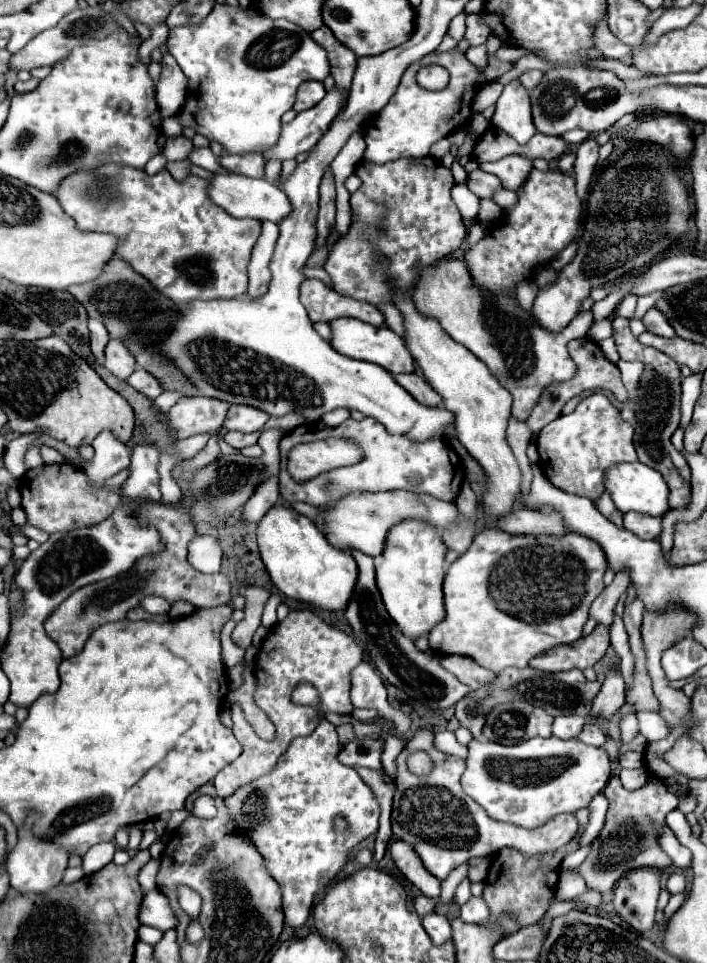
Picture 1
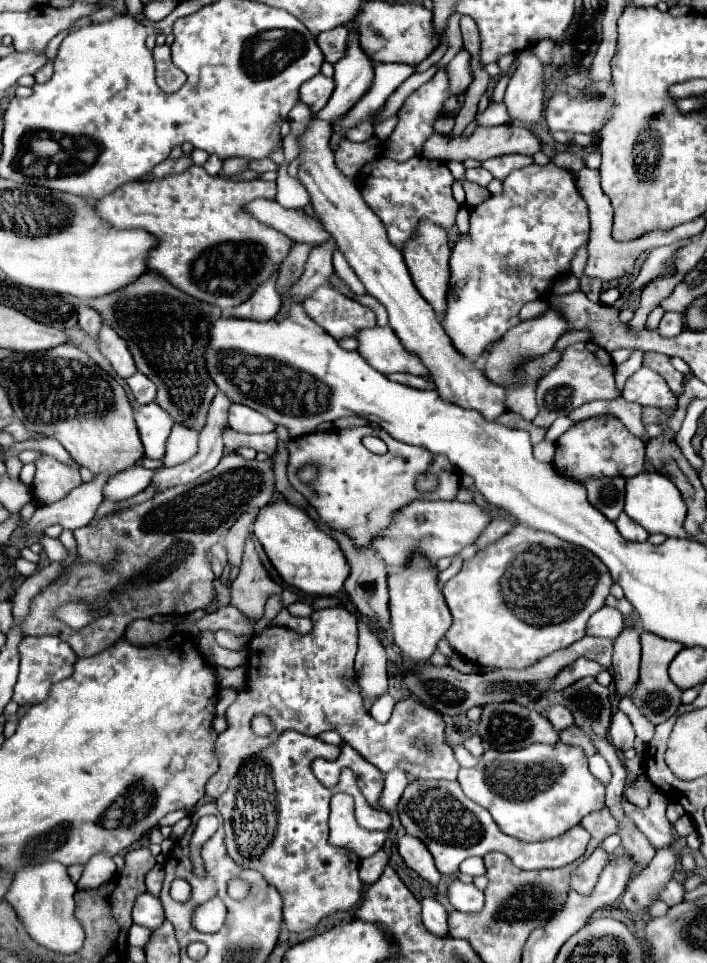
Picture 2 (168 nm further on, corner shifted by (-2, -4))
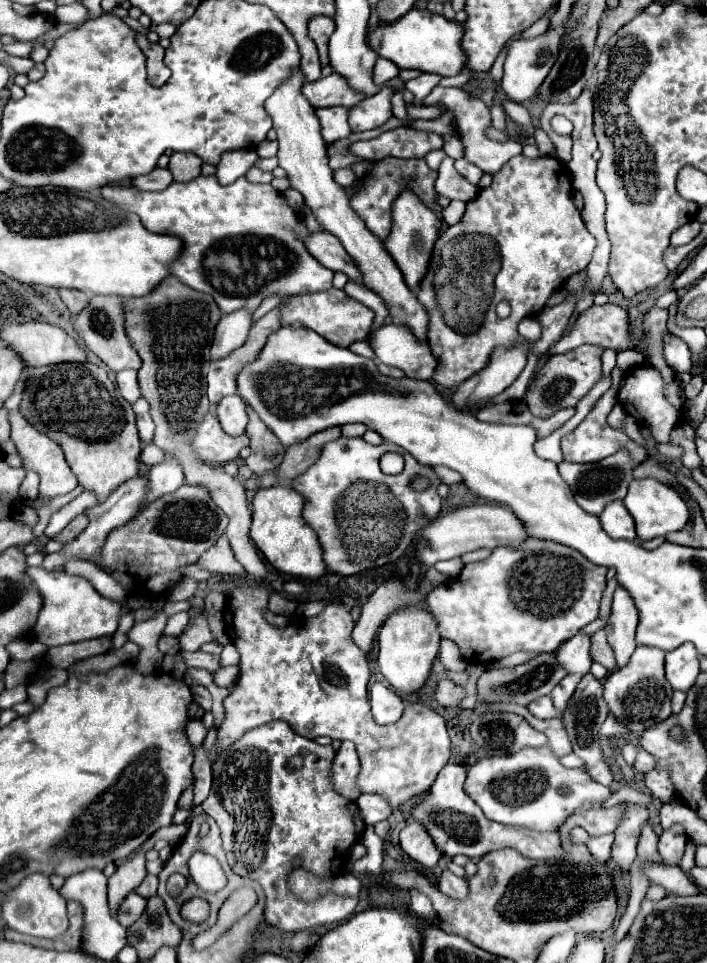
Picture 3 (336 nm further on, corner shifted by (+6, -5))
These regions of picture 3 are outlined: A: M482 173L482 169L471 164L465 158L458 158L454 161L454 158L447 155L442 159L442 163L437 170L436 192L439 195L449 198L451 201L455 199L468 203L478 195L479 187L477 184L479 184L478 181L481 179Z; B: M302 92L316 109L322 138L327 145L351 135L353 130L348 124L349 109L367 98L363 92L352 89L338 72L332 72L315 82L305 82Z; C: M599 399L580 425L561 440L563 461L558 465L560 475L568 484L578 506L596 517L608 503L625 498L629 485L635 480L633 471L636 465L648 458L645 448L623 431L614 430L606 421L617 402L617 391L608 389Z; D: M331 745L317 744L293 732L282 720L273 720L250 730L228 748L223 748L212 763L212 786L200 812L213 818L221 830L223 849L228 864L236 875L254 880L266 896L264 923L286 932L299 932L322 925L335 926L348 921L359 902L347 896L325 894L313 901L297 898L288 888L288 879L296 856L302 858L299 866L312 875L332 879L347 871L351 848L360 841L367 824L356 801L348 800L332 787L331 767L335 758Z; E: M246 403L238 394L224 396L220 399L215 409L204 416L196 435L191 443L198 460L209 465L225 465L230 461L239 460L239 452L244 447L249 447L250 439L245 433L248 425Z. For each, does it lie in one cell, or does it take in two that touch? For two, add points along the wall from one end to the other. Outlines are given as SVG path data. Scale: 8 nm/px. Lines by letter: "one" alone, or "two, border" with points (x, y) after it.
A: two, border (455, 161), (455, 169), (476, 185)
B: two, border (316, 109), (331, 105), (344, 105), (348, 109)
C: two, border (563, 461), (598, 461), (623, 447), (637, 463)
D: one
E: two, border (213, 411), (220, 426), (225, 431), (231, 435), (244, 433)

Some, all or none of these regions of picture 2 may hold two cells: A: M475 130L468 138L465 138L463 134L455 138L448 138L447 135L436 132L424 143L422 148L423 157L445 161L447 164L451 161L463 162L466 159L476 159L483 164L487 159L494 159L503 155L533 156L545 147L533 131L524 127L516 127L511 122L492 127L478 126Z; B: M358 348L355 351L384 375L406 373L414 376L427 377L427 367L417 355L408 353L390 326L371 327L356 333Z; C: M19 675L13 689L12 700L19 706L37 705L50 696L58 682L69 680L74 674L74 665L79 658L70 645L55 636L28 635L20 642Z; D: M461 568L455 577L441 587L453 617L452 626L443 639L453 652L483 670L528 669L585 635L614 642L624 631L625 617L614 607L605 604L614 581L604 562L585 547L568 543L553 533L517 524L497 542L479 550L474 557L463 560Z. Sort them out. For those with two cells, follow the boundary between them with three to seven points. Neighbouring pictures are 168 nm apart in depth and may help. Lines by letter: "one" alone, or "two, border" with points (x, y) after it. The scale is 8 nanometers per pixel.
A: one
B: one
C: one
D: two, border (605, 604), (587, 619), (585, 634)

